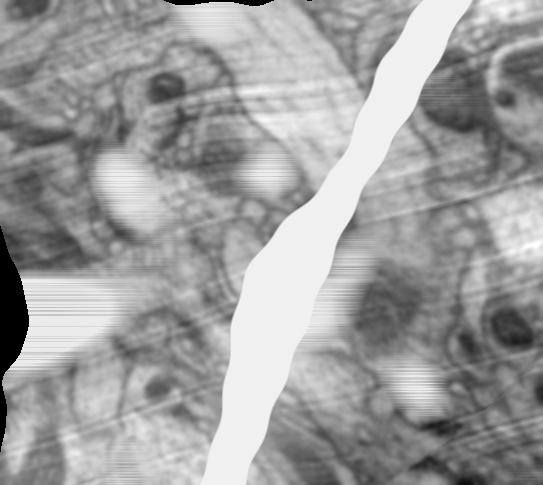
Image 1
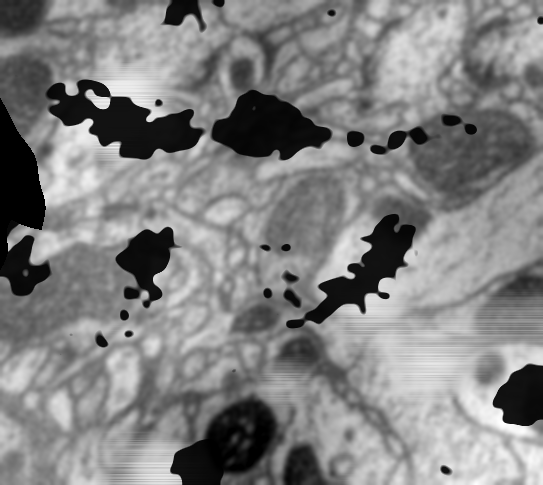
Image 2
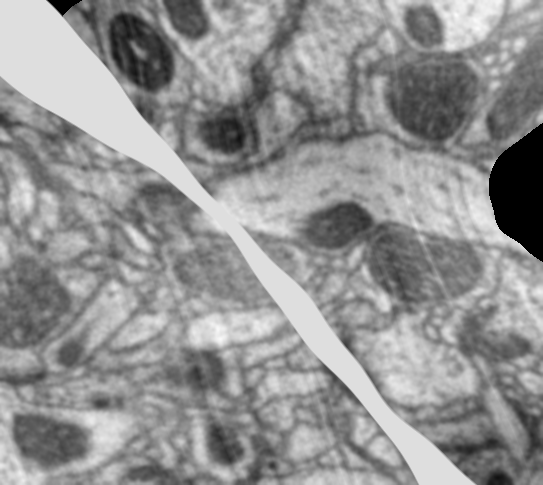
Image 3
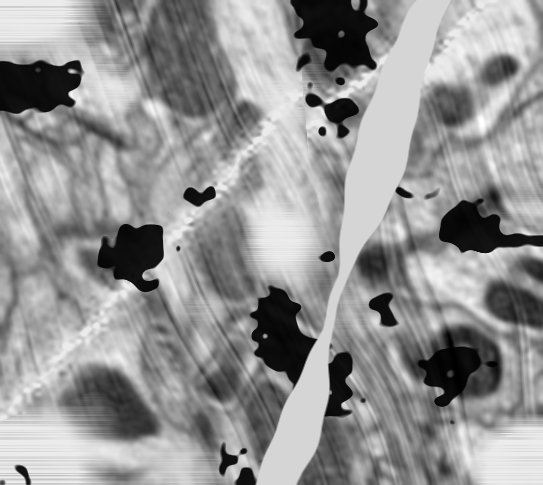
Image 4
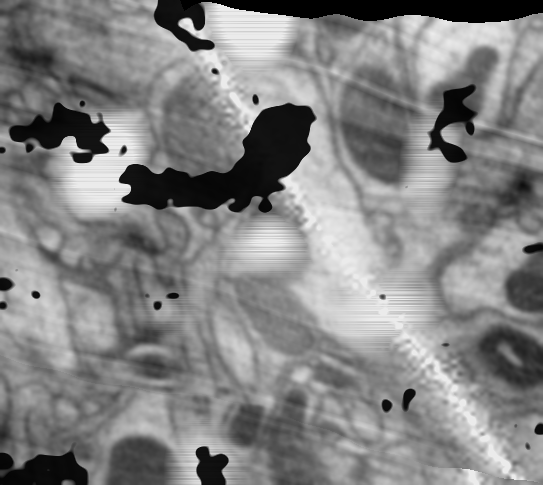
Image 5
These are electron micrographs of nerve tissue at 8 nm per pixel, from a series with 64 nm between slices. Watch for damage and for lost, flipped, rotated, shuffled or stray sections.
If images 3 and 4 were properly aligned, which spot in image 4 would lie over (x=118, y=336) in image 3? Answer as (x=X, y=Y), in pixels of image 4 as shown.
(x=212, y=350)

